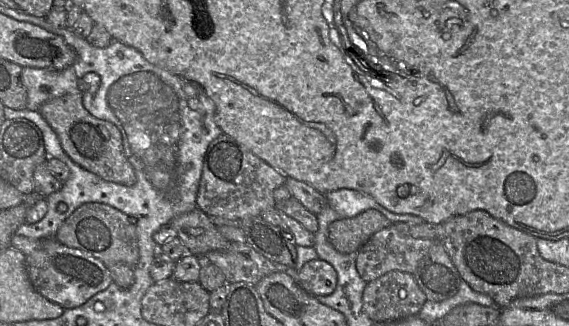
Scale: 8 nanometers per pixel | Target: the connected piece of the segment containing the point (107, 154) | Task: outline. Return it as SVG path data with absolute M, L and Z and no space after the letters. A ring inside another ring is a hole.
M81 92L49 99L38 111L57 134L63 150L78 165L105 181L126 186L136 183L136 173L125 155L119 129L113 123L91 115L82 103Z

